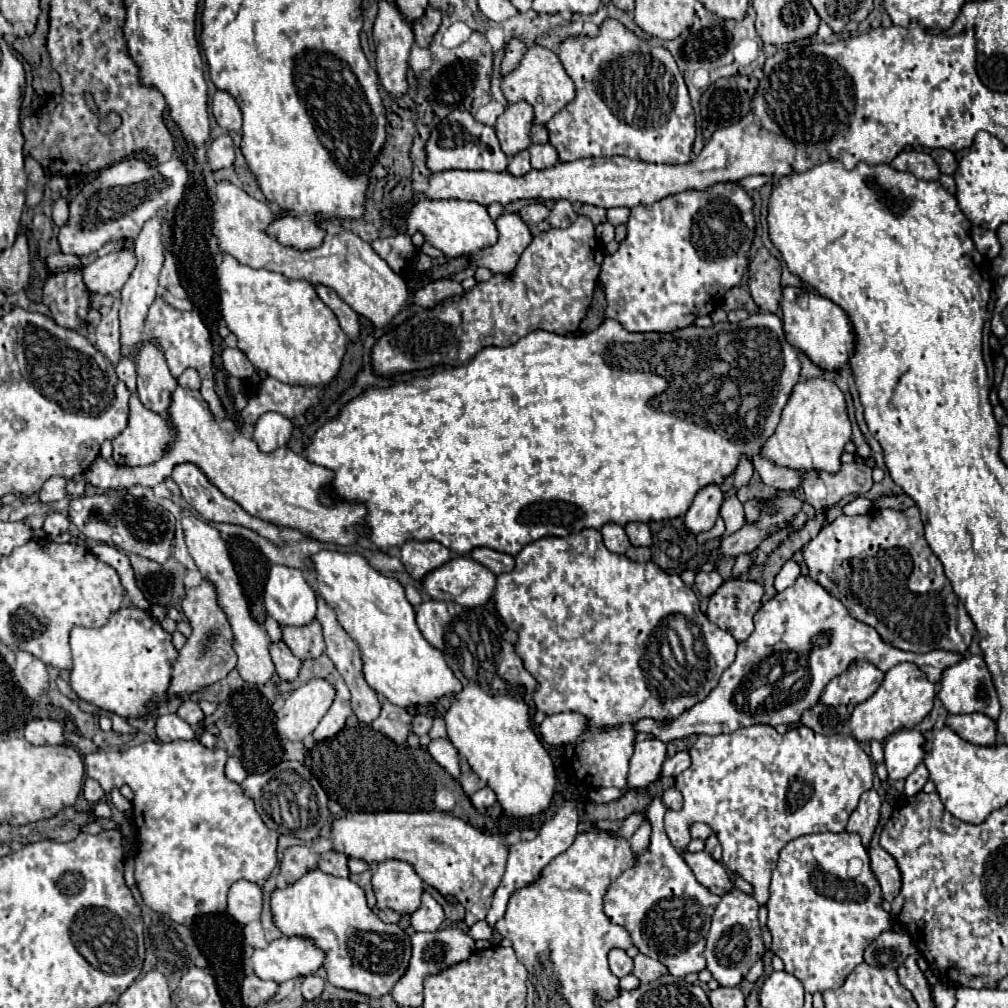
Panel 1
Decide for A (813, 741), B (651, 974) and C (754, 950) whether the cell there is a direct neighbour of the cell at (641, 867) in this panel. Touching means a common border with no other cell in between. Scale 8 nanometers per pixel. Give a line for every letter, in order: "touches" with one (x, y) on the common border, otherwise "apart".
A: touches (667, 835)
B: touches (656, 960)
C: touches (708, 932)

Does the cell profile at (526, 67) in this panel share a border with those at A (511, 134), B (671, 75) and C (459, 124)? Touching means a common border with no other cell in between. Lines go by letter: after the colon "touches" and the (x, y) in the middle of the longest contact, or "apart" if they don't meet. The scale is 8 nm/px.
A: touches (529, 104)
B: touches (573, 84)
C: apart

